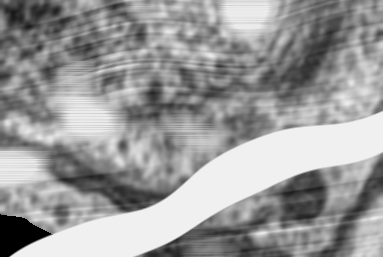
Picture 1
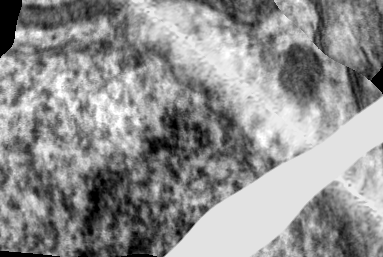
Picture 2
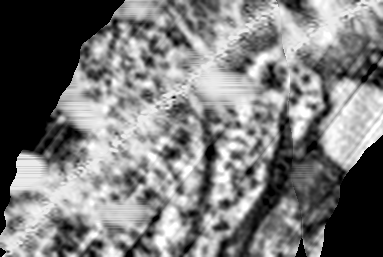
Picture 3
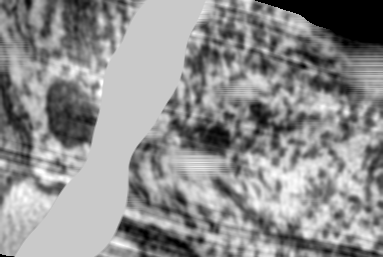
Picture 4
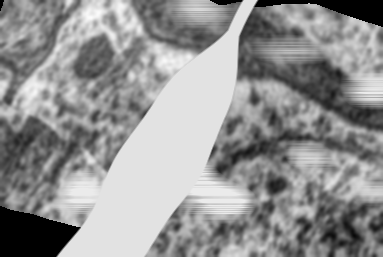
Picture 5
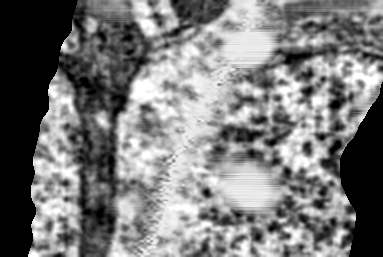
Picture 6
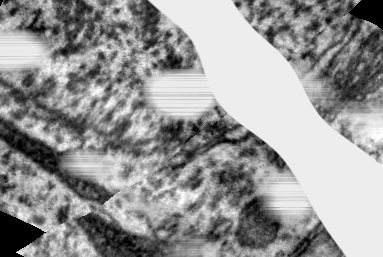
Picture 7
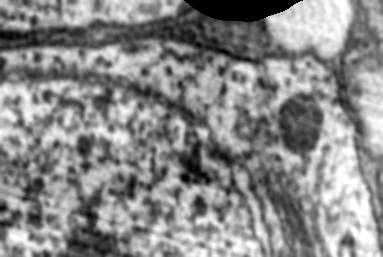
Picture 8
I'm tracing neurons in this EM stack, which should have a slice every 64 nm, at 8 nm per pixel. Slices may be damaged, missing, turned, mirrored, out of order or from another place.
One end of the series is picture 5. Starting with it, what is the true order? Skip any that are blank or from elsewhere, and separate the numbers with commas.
5, 6, 2, 7, 1, 8, 3, 4

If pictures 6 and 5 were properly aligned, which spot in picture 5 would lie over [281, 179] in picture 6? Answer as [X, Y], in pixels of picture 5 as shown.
[266, 254]

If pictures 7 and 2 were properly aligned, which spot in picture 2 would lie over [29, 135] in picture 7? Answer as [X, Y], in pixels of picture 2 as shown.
[73, 20]

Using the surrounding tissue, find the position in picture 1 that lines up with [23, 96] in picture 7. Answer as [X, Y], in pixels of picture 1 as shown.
[3, 94]

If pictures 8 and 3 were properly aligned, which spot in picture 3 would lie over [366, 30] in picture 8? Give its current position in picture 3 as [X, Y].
[374, 69]

